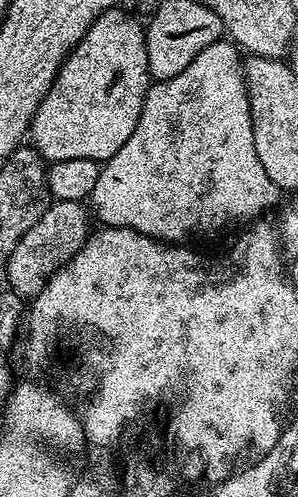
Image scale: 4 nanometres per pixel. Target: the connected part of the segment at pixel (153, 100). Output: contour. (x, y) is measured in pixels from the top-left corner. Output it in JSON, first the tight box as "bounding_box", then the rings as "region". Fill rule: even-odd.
{"bounding_box":[88,40,280,244],"region":[[[219,40],[213,42],[212,44],[208,44],[208,48],[204,48],[204,52],[200,52],[200,56],[196,56],[196,60],[192,60],[192,64],[188,64],[188,68],[184,68],[184,72],[180,72],[180,76],[172,76],[168,80],[164,80],[163,82],[155,81],[153,85],[151,85],[150,91],[146,93],[146,99],[144,100],[144,108],[140,112],[140,120],[136,124],[136,132],[132,132],[132,136],[128,136],[128,140],[124,143],[124,148],[120,148],[120,152],[116,152],[111,158],[106,159],[105,162],[101,163],[98,179],[96,180],[96,188],[92,188],[92,192],[90,193],[90,197],[88,199],[89,205],[92,207],[94,205],[93,213],[96,215],[98,213],[98,218],[103,227],[107,226],[129,226],[132,230],[138,230],[142,234],[151,235],[159,240],[165,240],[171,244],[179,244],[178,242],[182,242],[185,238],[190,238],[193,234],[210,234],[213,230],[222,230],[225,226],[230,226],[233,222],[244,222],[242,224],[250,224],[255,220],[261,219],[263,217],[262,214],[266,209],[269,208],[270,205],[273,204],[274,201],[277,200],[278,194],[280,195],[279,186],[272,181],[272,179],[268,176],[268,172],[264,172],[264,164],[260,164],[260,156],[256,156],[256,140],[254,139],[254,125],[252,124],[252,112],[250,111],[250,97],[246,94],[246,76],[244,73],[243,66],[244,58],[240,53],[239,47],[235,45],[233,41],[230,40]]]}

